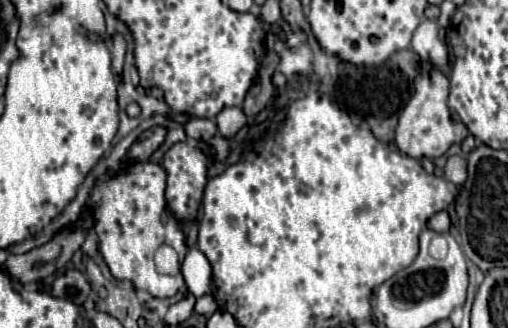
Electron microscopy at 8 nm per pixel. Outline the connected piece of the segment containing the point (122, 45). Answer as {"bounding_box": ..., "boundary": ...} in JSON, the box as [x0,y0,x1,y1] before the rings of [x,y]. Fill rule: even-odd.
{"bounding_box":[110,36,126,74],"boundary":[[[122,36],[110,38],[110,52],[112,52],[112,70],[114,74],[120,74],[124,64],[124,52],[126,52],[126,42]]]}

